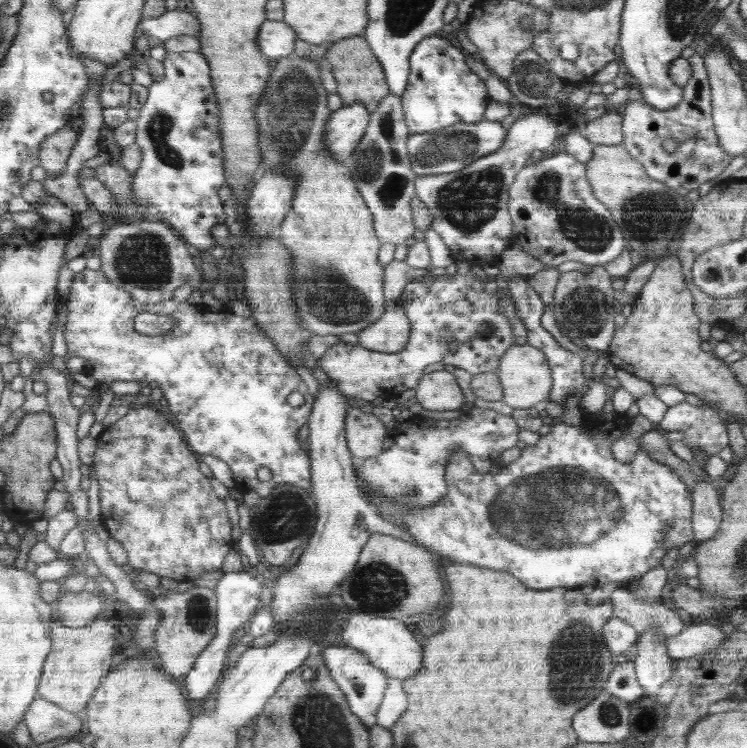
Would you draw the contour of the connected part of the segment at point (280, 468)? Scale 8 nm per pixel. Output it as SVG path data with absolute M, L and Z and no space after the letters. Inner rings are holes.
M87 268L80 273L75 273L70 287L69 298L65 304L68 311L66 325L64 326L64 338L68 348L67 352L72 357L79 356L86 361L82 371L88 374L88 376L92 376L98 384L103 384L108 388L112 386L112 382L115 380L146 380L146 382L161 388L164 392L164 398L168 402L169 413L178 423L181 431L184 432L184 436L187 436L187 443L191 446L192 451L196 452L197 455L212 455L226 462L232 471L235 482L234 487L237 491L244 494L254 490L261 498L264 498L270 494L273 488L282 484L291 483L311 492L310 453L302 448L302 444L298 442L296 434L298 434L298 430L309 421L311 416L310 408L312 408L312 404L315 404L314 398L308 394L306 384L302 381L300 375L296 373L294 367L288 366L289 362L283 357L282 353L279 352L279 349L275 347L274 341L268 338L267 334L256 324L256 321L252 319L252 317L244 318L244 316L236 316L236 314L233 314L227 307L221 311L209 310L208 312L208 310L198 308L196 305L190 305L186 301L180 303L172 299L157 304L139 303L131 298L128 291L122 290L122 287L116 286L109 281L107 275L101 270L91 270ZM143 312L170 316L178 321L178 324L167 333L162 333L162 335L151 336L138 333L134 329L134 319ZM292 392L300 392L300 394L304 396L305 401L301 406L292 407L288 401L286 401ZM260 467L270 471L271 478L268 481L260 481L258 479L258 470Z

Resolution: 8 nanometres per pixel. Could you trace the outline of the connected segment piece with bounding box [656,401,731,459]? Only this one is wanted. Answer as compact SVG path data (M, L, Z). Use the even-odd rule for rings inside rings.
M687 401L680 404L669 406L664 418L656 425L663 432L680 430L683 432L683 442L689 449L700 449L709 459L718 455L720 450L724 450L729 446L731 437L727 432L726 419L722 416L718 409L709 406L695 406Z

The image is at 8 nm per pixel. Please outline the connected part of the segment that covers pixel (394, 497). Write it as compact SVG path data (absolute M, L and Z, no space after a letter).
M473 406L457 419L429 422L417 418L406 423L396 422L392 436L394 443L387 452L359 460L355 468L359 472L359 481L367 486L363 492L364 498L372 500L374 497L382 497L393 506L393 511L397 511L432 507L446 496L444 473L447 458L452 455L452 451L456 451L456 447L468 453L477 473L494 472L494 466L501 465L500 452L516 446L518 428L512 416L504 415L504 412Z

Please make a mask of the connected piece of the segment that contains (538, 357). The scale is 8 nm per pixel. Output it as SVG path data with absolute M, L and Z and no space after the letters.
M529 343L512 348L512 352L504 356L504 372L498 371L497 375L503 388L501 400L514 409L526 409L547 402L554 386L554 376L546 353Z

